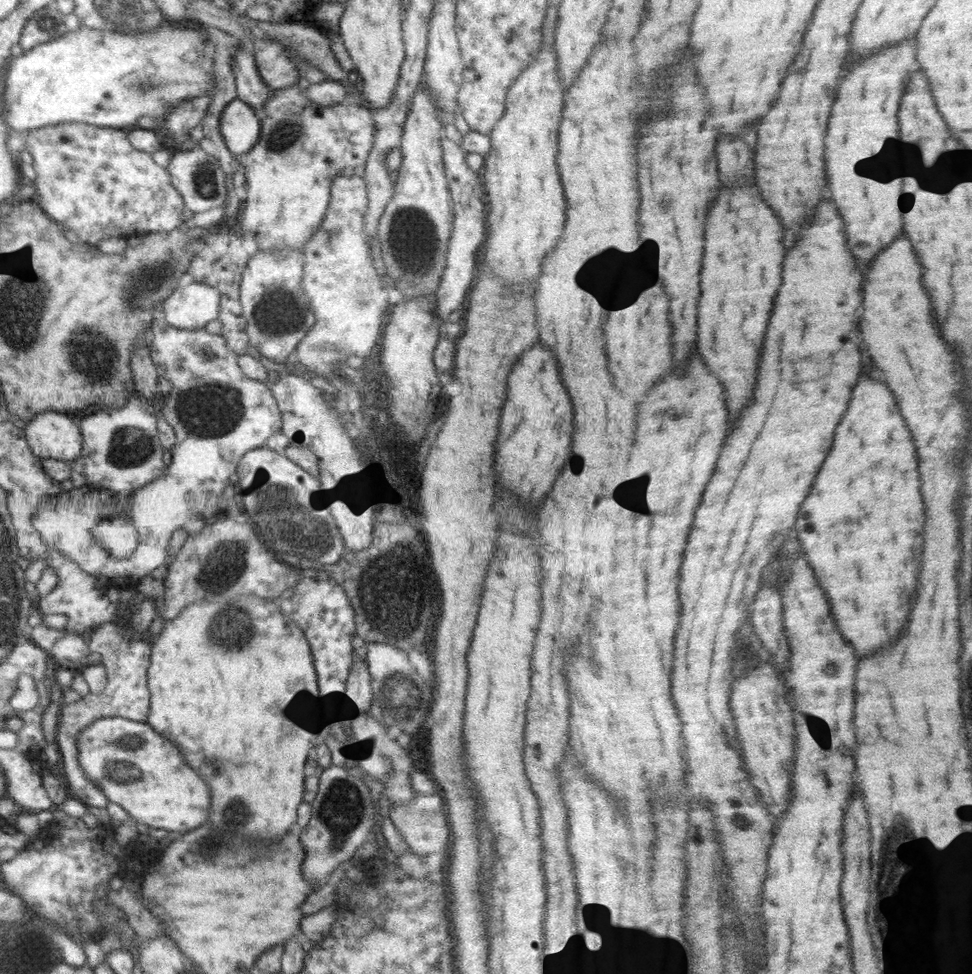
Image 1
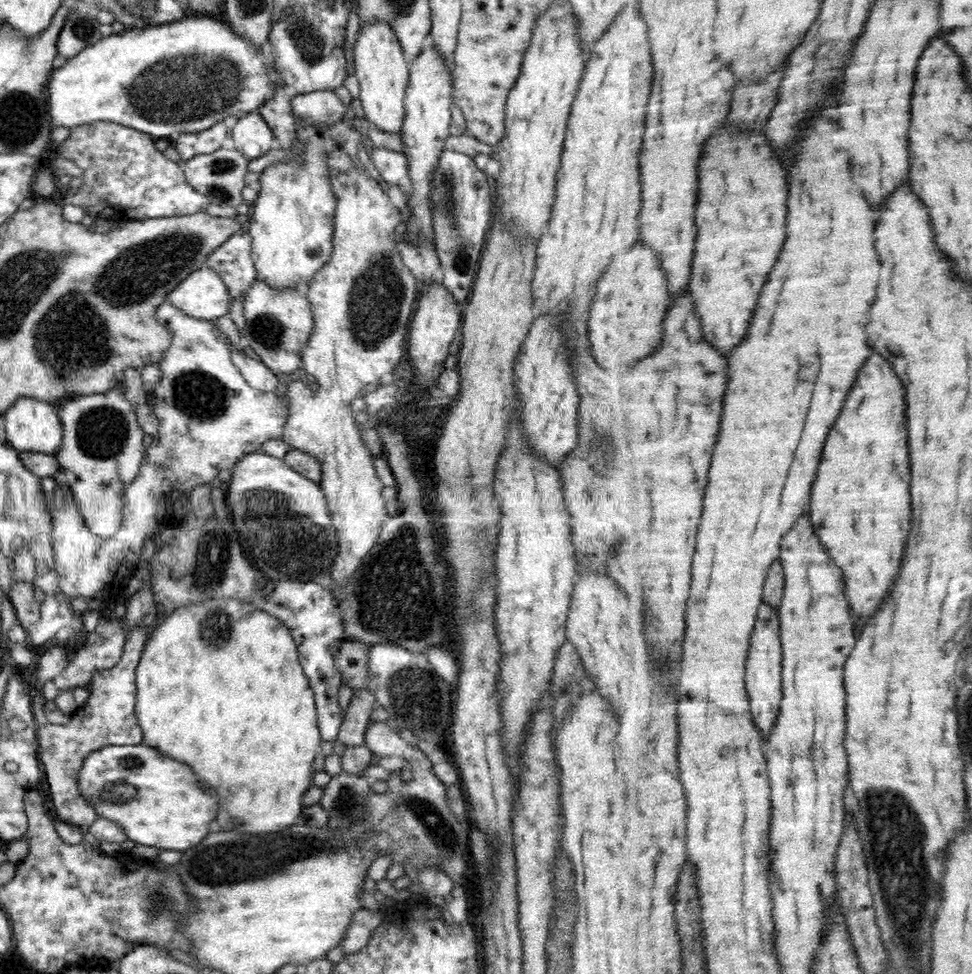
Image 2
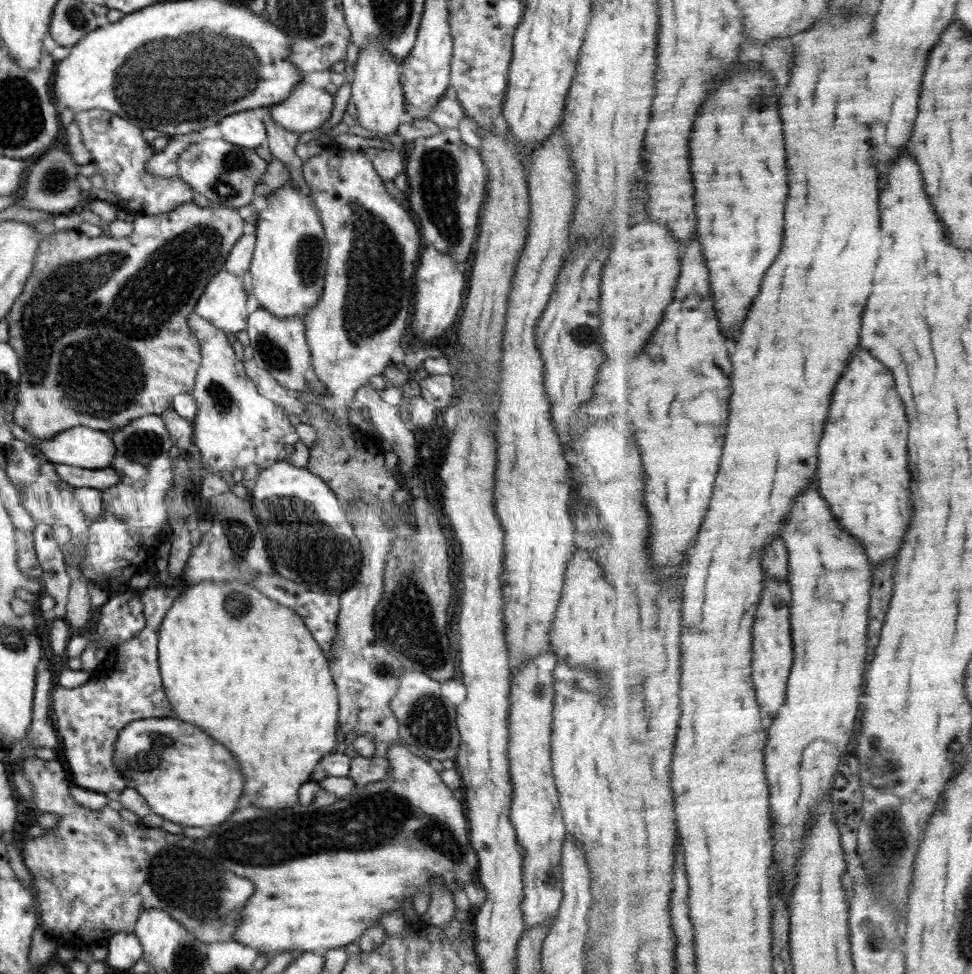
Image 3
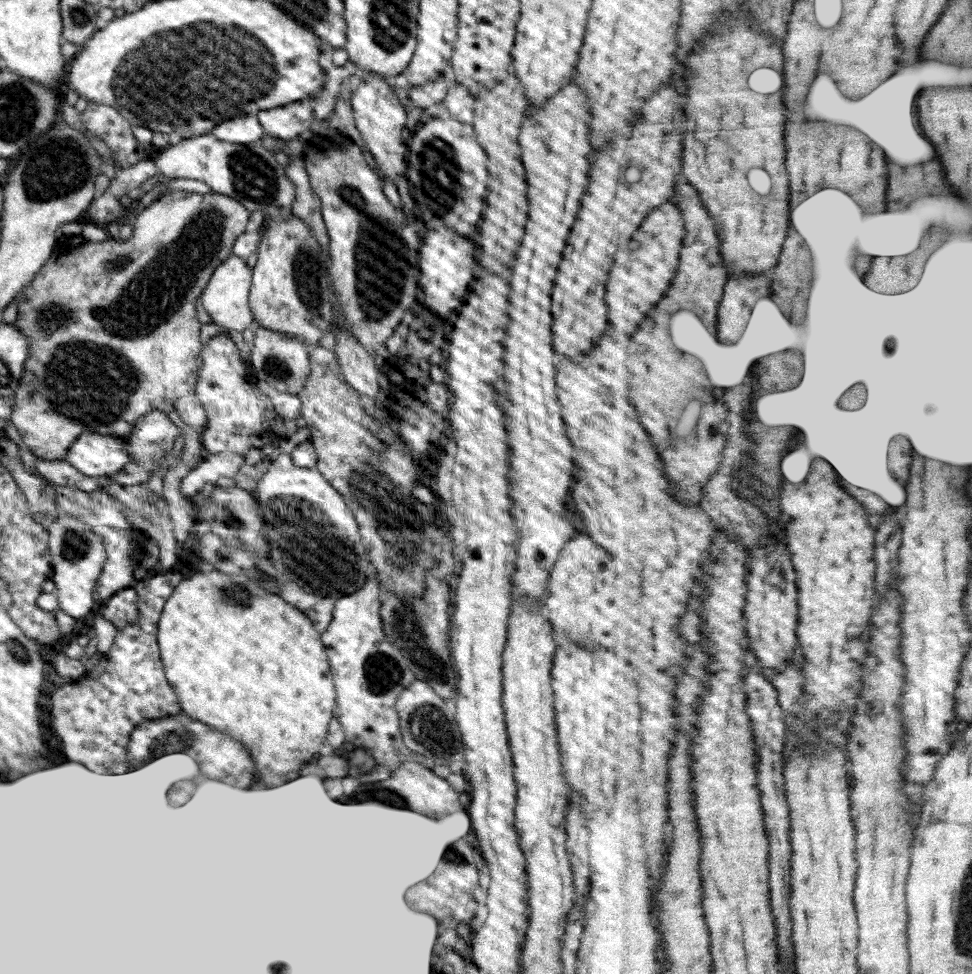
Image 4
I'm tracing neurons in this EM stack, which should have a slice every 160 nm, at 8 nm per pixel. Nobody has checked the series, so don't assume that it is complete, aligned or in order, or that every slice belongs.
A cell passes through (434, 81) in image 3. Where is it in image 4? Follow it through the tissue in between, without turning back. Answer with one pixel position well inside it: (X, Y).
(437, 23)

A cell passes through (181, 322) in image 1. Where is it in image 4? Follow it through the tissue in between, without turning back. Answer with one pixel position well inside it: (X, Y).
(226, 301)

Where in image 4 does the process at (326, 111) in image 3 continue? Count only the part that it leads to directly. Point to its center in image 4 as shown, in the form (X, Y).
(287, 123)

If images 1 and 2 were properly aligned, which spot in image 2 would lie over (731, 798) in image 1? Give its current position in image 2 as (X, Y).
(725, 783)

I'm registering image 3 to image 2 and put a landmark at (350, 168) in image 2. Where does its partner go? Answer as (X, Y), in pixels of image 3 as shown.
(344, 159)

